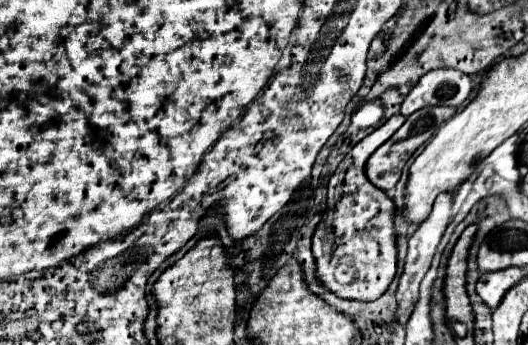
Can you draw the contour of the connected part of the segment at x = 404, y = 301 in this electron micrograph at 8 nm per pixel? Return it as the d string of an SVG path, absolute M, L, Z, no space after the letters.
M440 193L440 197L436 197L434 205L432 205L432 213L418 225L418 229L410 235L410 241L408 241L408 255L406 255L406 265L404 265L404 273L400 277L400 285L398 285L398 291L396 291L396 299L398 299L398 313L396 313L396 319L404 325L414 309L414 303L418 299L418 285L422 281L422 277L426 275L430 263L432 263L432 257L436 253L436 247L450 223L450 215L452 215L452 205L454 205L454 193Z

